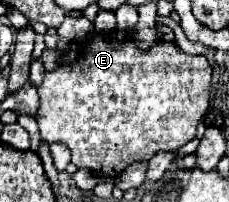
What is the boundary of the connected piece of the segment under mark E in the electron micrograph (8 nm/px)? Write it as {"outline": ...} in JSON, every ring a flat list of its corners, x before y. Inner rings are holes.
{"outline":[[114,32,110,34,94,34,88,40,80,40,80,42,72,42,68,54,64,56,64,64,58,66,52,72,46,72,42,86,38,88,40,94,40,108,38,108,38,126,40,126,40,136,44,142,52,144,52,142,64,142,70,152,72,152,72,164,76,164,78,168,88,168,94,174,100,176,108,176,108,178,116,178,118,174,122,174,122,170,126,166,130,166,132,162,146,162,150,160,156,152,176,152,180,146,184,146,186,142,190,142,196,136,196,126,198,122,204,118,204,114,208,112,210,106,210,82,212,82,212,68,208,64,208,60,204,56,192,56,192,54,184,54,182,50,178,50,172,42,164,42,160,40,152,50,142,52,136,48,136,44,132,40,124,40,118,42]]}

